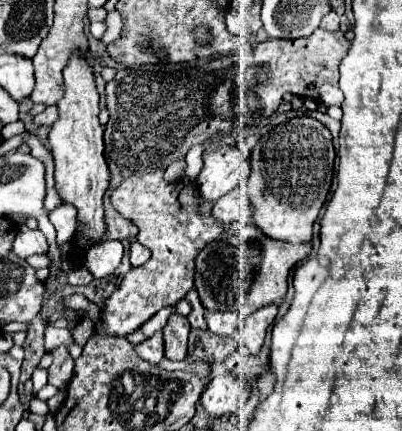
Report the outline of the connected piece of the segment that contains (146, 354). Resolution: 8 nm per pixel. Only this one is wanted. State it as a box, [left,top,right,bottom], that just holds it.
[136,332,164,364]

